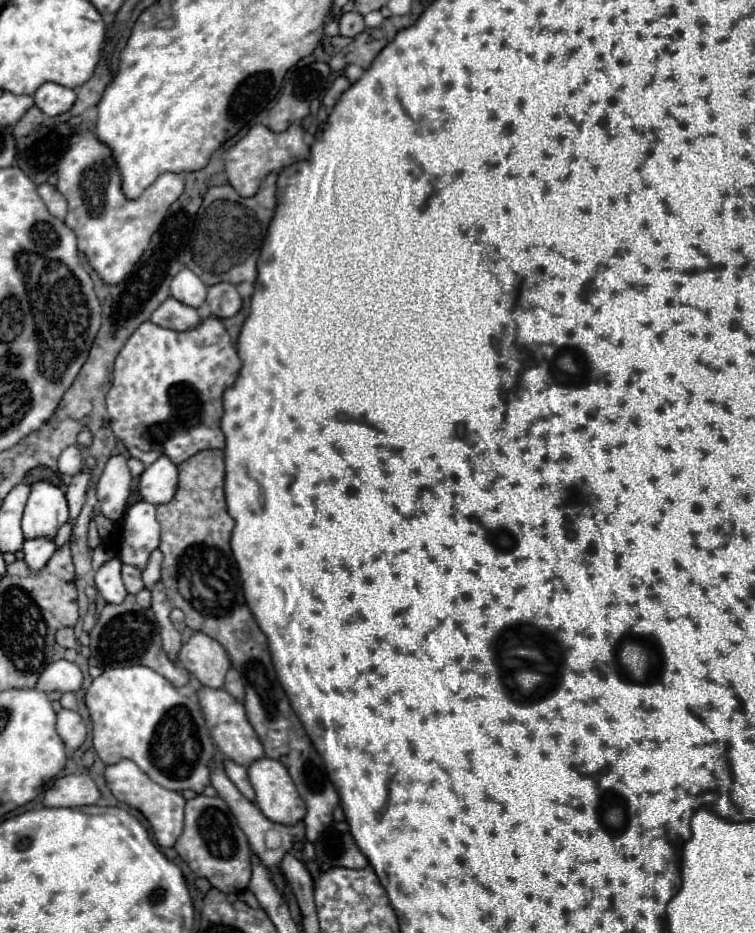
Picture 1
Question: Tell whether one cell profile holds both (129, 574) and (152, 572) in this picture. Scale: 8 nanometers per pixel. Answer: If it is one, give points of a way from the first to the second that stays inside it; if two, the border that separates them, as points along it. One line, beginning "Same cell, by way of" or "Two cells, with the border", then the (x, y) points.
Two cells, with the border (142, 572), (142, 579), (145, 588)

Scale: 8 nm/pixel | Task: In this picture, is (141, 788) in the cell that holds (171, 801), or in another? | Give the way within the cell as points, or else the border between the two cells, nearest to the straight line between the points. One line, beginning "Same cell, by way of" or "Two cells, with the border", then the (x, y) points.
Same cell, by way of (153, 806)

